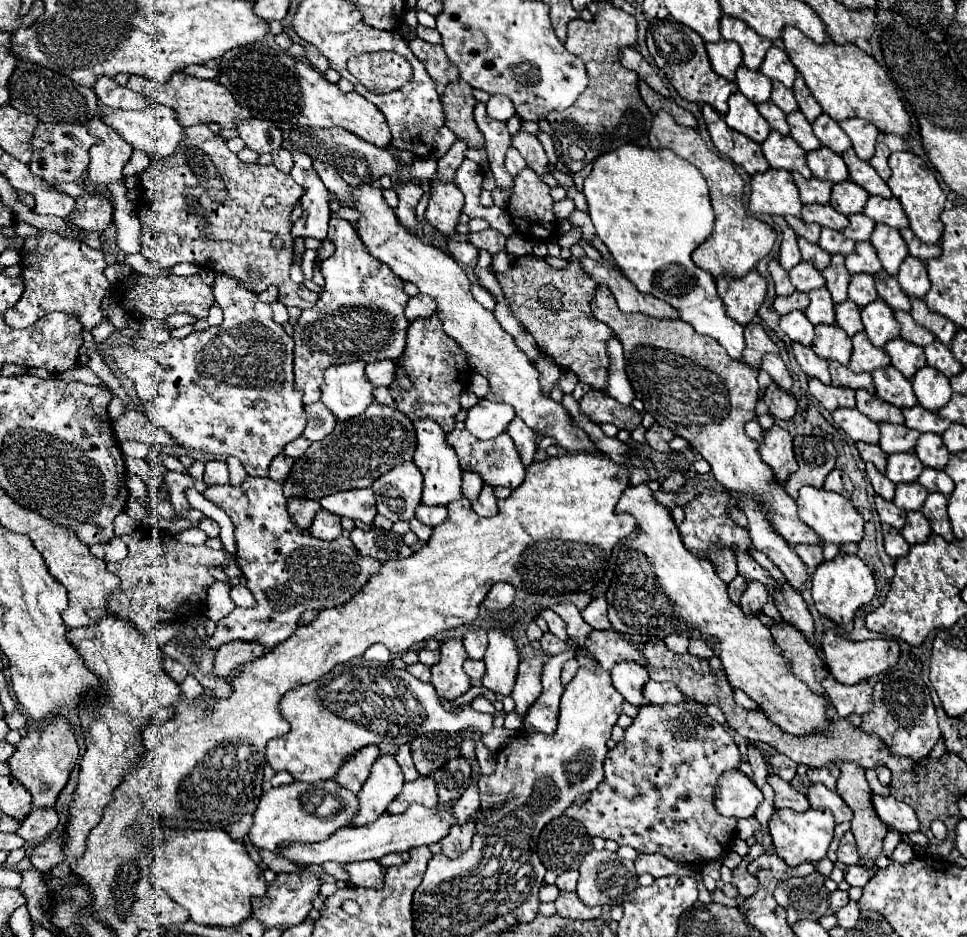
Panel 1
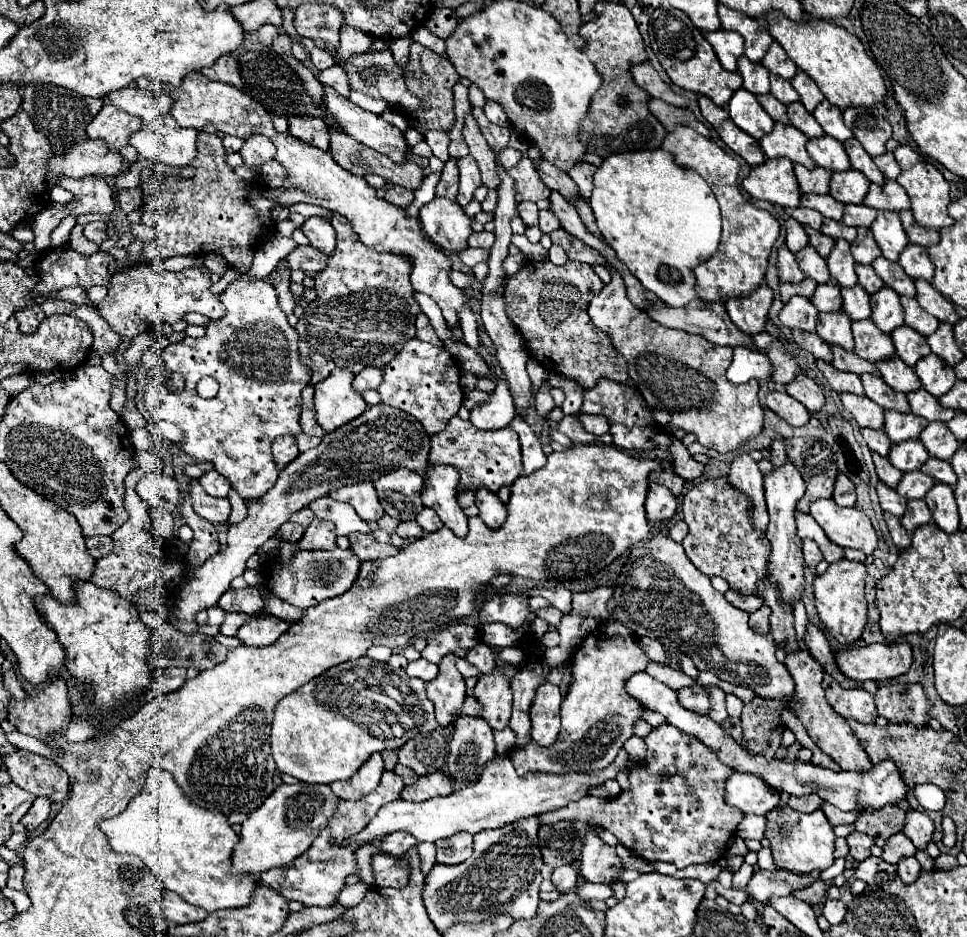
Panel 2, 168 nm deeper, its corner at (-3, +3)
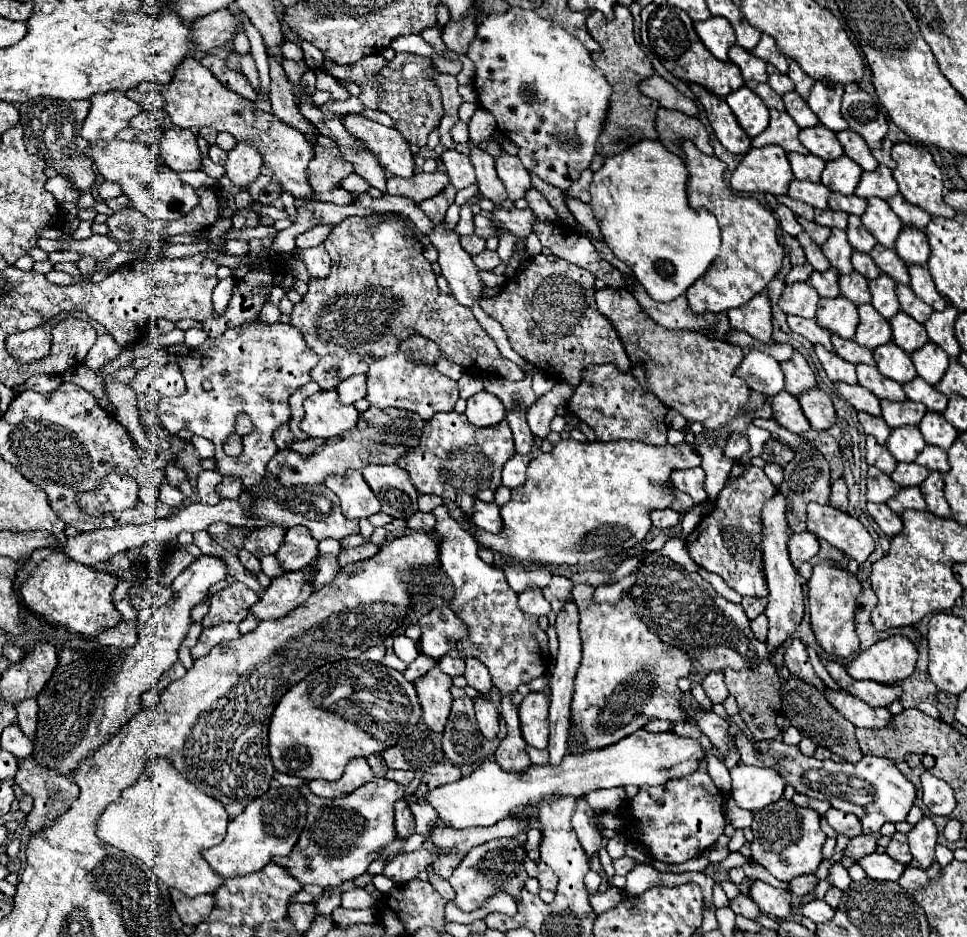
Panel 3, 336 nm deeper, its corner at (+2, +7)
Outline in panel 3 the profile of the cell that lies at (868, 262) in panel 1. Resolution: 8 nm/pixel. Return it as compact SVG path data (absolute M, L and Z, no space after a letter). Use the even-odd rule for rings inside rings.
M849 215L849 227L847 227L847 237L849 237L849 243L855 251L861 251L861 253L869 253L877 241L875 237L865 229L865 225L861 223L859 217L855 215Z

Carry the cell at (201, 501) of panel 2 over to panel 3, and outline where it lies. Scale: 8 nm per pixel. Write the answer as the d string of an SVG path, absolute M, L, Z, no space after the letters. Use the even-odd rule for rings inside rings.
M223 481L223 483L217 487L219 499L237 499L241 491L243 491L243 489L241 489L241 485L237 485L237 481Z

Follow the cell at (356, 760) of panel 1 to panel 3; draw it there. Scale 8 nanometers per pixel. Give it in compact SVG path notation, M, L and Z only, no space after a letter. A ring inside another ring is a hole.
M365 757L351 759L345 773L343 773L343 777L333 781L333 799L353 793L357 787L365 785L371 779L373 779L373 769L369 767L367 759Z

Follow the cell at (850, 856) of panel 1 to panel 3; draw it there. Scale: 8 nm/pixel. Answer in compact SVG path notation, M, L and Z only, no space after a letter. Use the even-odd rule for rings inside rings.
M879 833L853 837L853 839L849 841L849 845L845 847L845 855L853 857L853 859L857 861L859 857L865 857L865 855L869 855L869 853L875 851L875 847L877 847L877 839L879 839Z

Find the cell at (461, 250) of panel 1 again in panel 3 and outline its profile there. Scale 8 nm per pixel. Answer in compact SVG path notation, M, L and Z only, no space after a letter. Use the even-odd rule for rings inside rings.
M485 249L483 253L479 253L479 255L473 255L473 263L477 265L477 269L485 269L485 271L493 271L499 263L501 263L501 259L499 259L499 255L495 253L495 251L489 251L489 249Z

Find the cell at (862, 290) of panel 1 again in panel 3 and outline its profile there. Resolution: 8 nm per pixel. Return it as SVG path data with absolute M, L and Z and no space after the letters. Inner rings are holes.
M853 251L853 257L851 257L851 261L853 261L853 267L855 267L855 271L857 273L861 273L865 279L877 279L879 275L881 275L881 271L879 271L879 267L873 263L873 259L867 255L867 253L857 253L857 251Z

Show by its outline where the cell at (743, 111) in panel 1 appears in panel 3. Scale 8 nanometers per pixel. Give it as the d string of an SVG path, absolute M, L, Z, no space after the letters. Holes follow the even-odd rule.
M743 85L741 89L729 93L725 101L727 101L727 105L735 113L739 125L743 127L743 131L749 137L755 137L763 129L767 129L769 109L765 107L765 103L749 87Z

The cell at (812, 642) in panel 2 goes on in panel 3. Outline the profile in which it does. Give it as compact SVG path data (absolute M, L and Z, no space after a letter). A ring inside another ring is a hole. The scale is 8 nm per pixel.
M821 657L821 663L829 671L829 675L845 691L849 691L851 695L855 695L859 699L865 699L873 707L889 707L901 695L901 687L899 685L883 685L883 683L877 683L877 681L855 681L855 679L851 679L847 675L845 667L839 665L837 661L831 661L831 659Z

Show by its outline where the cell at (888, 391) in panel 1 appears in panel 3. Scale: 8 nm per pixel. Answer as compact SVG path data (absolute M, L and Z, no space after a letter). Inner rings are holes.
M893 343L877 347L873 351L873 357L877 361L877 369L887 379L905 383L905 381L913 381L917 377L911 357L903 349L897 349L897 345L893 345Z

